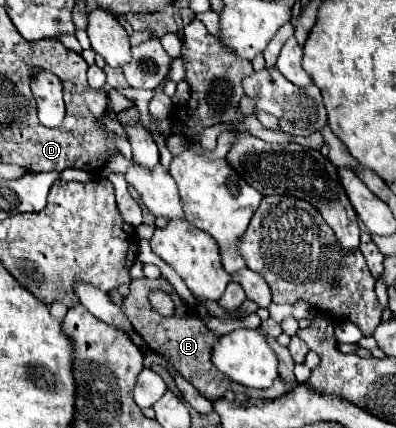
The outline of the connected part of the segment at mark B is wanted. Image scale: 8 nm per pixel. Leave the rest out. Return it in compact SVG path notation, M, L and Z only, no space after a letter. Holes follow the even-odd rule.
M163 277L159 279L133 279L131 285L129 285L129 295L125 297L125 303L123 303L123 313L127 315L127 319L131 321L133 329L145 339L147 347L155 353L161 353L165 359L171 361L171 365L205 397L205 399L219 399L223 397L223 393L227 389L233 389L233 391L241 391L241 387L237 383L233 383L231 379L225 379L225 375L221 375L221 371L217 371L213 367L213 361L211 361L211 347L213 343L217 341L217 335L211 333L205 323L199 319L197 311L189 305L185 305L181 301L181 297L175 293L175 289L171 287L171 283ZM151 289L163 289L165 293L169 293L175 301L175 315L173 317L161 317L157 315L151 307L149 307L149 291Z

